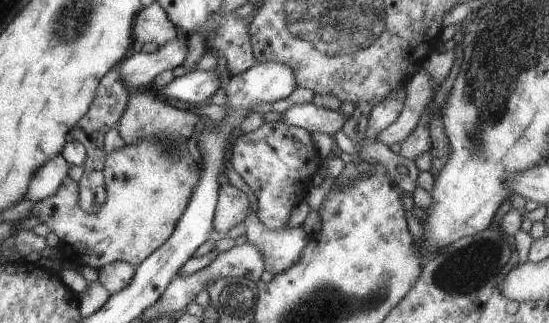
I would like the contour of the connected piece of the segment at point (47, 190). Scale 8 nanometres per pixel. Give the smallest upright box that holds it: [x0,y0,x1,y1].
[22,155,70,202]

